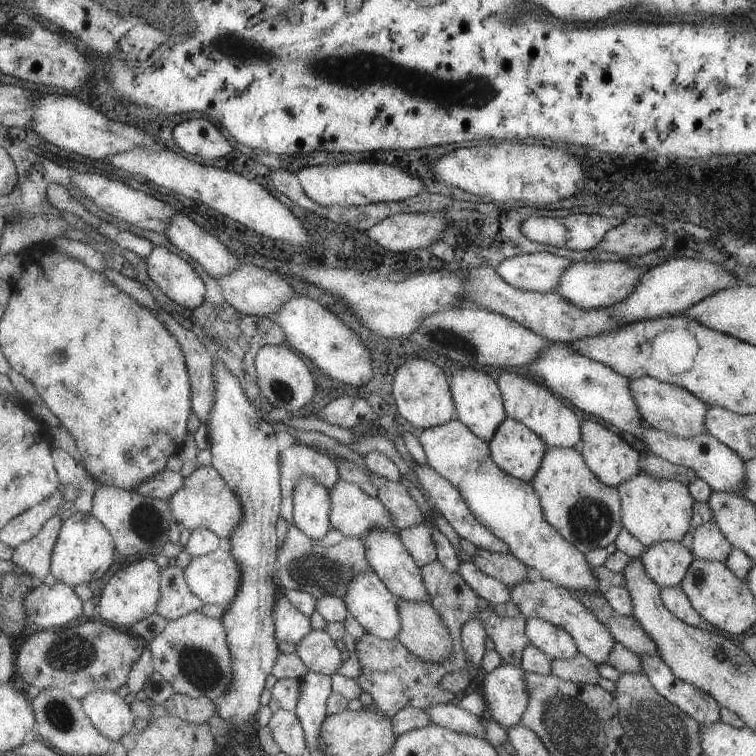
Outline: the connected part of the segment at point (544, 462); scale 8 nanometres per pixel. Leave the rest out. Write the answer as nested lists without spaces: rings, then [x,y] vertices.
[[[547,447],[531,486],[540,498],[545,521],[583,555],[595,548],[605,549],[621,531],[622,511],[616,488],[605,486],[589,471],[578,447]]]

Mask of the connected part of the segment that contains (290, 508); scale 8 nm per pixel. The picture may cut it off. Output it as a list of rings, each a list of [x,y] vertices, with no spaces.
[[[297,443],[282,452],[282,518],[294,525],[294,489],[299,476],[308,475],[329,489],[342,480],[340,466],[327,454],[314,447]]]

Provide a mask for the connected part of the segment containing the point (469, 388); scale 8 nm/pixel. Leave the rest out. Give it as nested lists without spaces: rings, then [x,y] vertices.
[[[461,366],[452,376],[452,394],[456,403],[458,419],[460,419],[479,439],[489,443],[496,434],[497,428],[504,422],[504,402],[501,402],[500,388],[491,380],[487,374],[473,370],[473,368]]]

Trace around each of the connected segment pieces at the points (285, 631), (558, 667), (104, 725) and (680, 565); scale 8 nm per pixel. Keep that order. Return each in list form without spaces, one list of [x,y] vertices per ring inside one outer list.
[[[280,593],[276,603],[276,638],[279,642],[299,645],[313,631],[311,618],[293,606],[293,602]]]
[[[580,653],[573,659],[553,659],[551,673],[577,685],[597,685],[600,677],[596,665]]]
[[[96,691],[82,702],[85,713],[107,738],[119,741],[135,732],[136,717],[131,710],[130,698],[121,698],[116,691]]]
[[[662,541],[648,547],[639,560],[647,577],[657,587],[664,588],[680,585],[694,557],[681,542]]]

